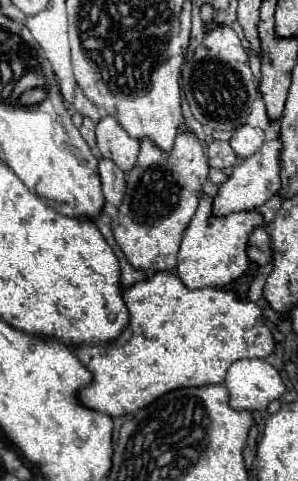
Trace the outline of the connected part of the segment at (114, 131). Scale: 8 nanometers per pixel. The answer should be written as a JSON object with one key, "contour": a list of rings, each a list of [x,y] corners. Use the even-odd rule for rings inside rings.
{"contour":[[[106,116],[96,126],[98,150],[104,158],[112,160],[120,170],[128,172],[138,156],[138,140],[128,136],[128,132],[118,124],[116,118]]]}

